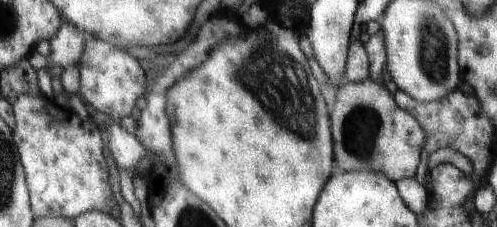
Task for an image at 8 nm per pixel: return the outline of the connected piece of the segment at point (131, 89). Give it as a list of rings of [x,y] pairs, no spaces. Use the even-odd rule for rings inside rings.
[[[87,34],[88,44],[85,55],[82,56],[82,95],[86,97],[87,105],[96,107],[96,112],[105,117],[120,122],[124,117],[138,115],[138,99],[146,95],[148,81],[146,69],[138,58],[131,55],[121,46],[111,44],[94,34]]]

